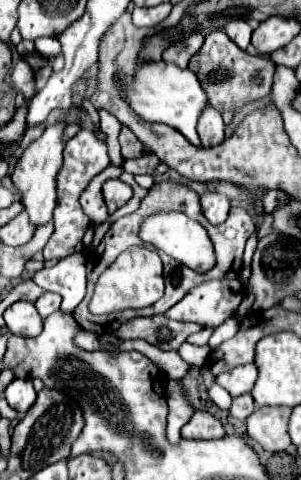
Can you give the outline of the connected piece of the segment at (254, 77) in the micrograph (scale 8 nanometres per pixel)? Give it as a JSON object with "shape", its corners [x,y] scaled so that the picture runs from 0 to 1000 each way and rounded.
{"shape":[[[711,63],[678,79],[678,96],[664,100],[664,108],[651,108],[651,117],[631,125],[625,138],[664,167],[684,200],[691,200],[691,217],[718,229],[764,229],[784,233],[797,229],[811,217],[884,204],[904,188],[904,146],[917,146],[917,133],[904,142],[904,125],[897,121],[857,121],[857,117],[831,117],[824,108],[797,104],[757,75],[751,67]]]}

